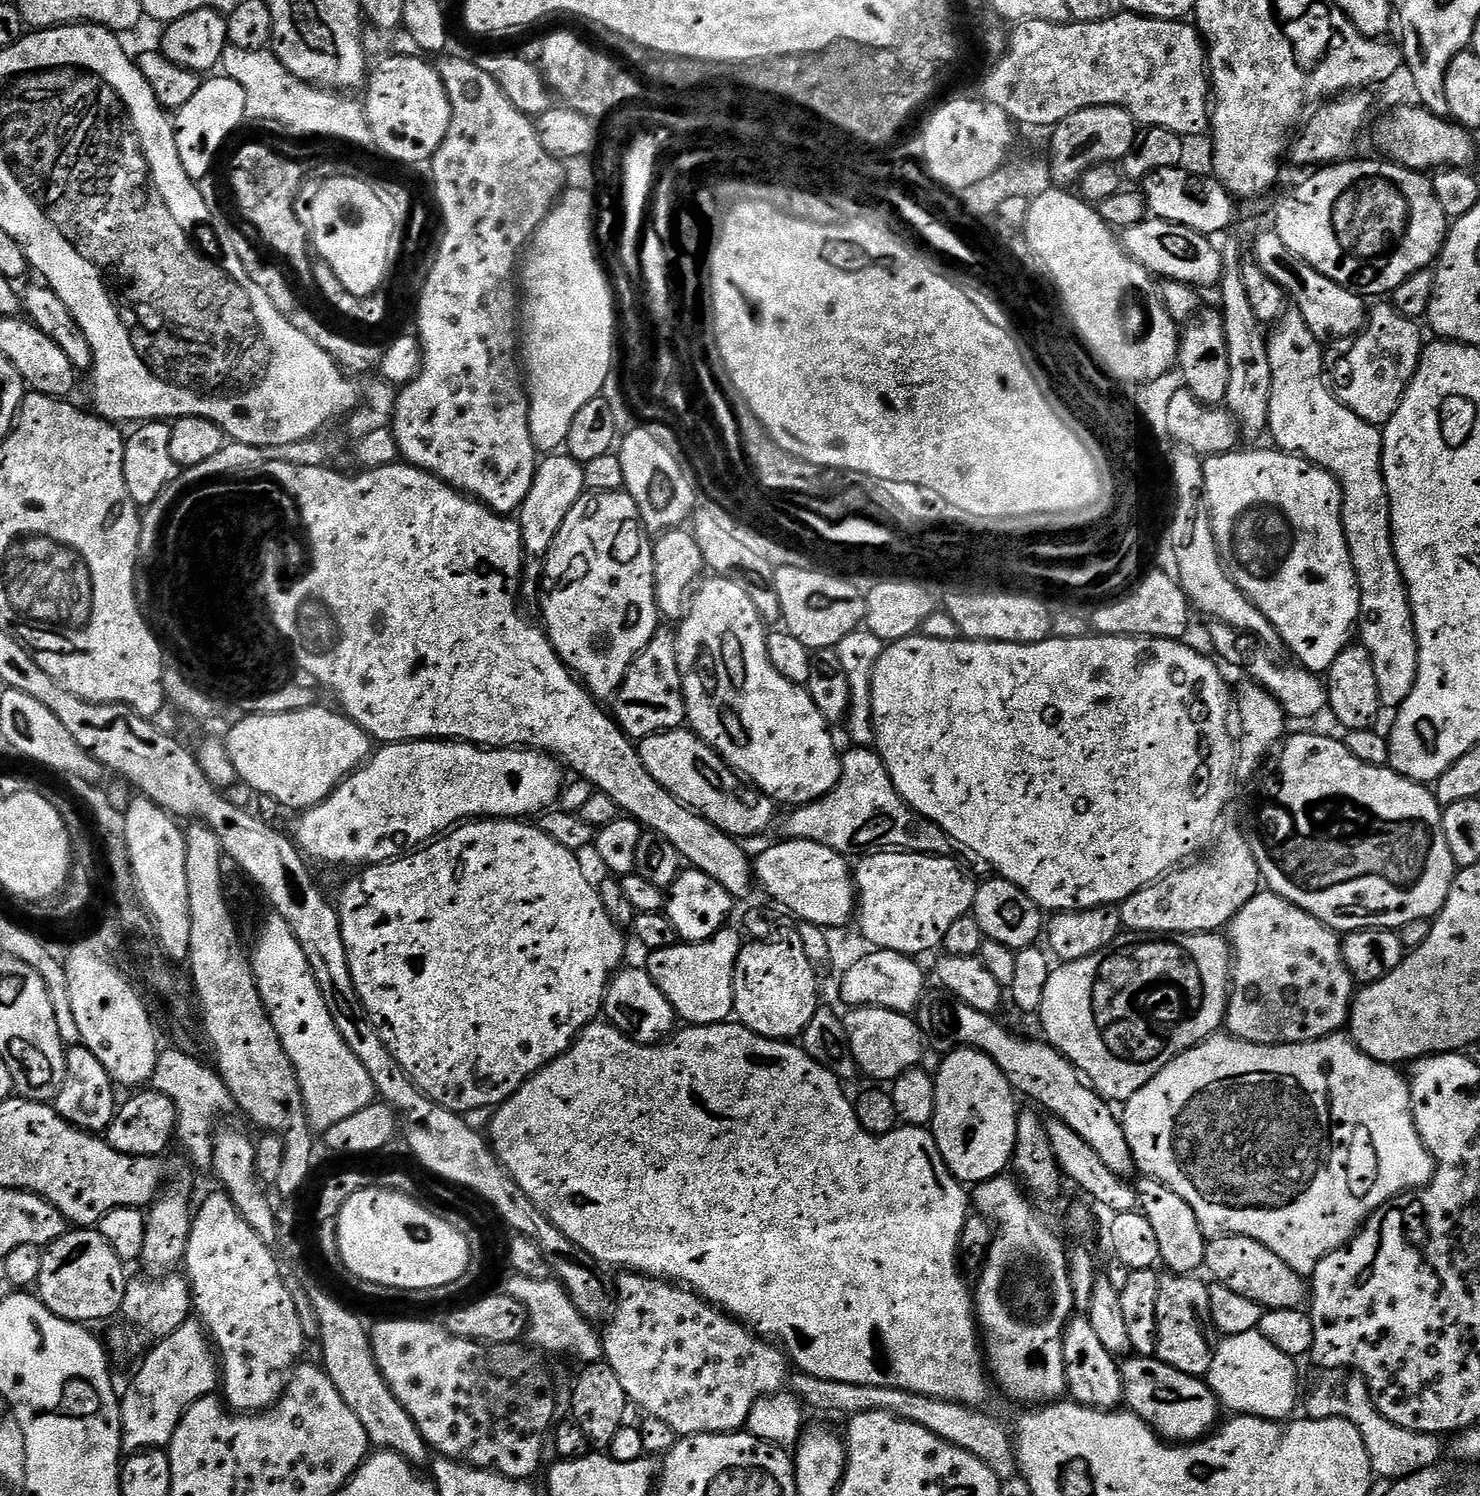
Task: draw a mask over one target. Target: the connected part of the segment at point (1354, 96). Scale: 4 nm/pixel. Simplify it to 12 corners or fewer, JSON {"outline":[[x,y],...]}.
{"outline":[[1367,91],[1321,103],[1291,141],[1293,162],[1327,166],[1355,153],[1372,112]]}

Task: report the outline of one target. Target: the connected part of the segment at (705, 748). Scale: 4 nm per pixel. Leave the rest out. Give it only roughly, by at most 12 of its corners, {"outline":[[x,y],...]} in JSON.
{"outline":[[691,730],[638,751],[654,782],[726,833],[756,836],[733,769]]}

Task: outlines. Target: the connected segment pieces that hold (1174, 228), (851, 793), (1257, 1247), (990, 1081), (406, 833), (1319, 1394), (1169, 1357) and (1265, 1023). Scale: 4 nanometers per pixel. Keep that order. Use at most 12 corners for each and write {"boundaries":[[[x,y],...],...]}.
{"boundaries":[[[1145,218],[1122,243],[1153,277],[1219,285],[1224,260],[1193,228]],[[852,746],[840,781],[779,835],[845,854],[955,857],[950,834],[896,793],[880,753]],[[1212,1236],[1204,1268],[1265,1310],[1300,1308],[1305,1277],[1254,1238]],[[978,1050],[943,1057],[930,1131],[953,1176],[1005,1175],[1018,1105]],[[384,744],[296,820],[305,857],[386,864],[551,809],[539,750]],[[1323,1369],[1306,1400],[1311,1420],[1357,1427],[1373,1473],[1397,1480],[1435,1467],[1433,1433],[1377,1409],[1364,1376]],[[1164,1274],[1158,1294],[1162,1362],[1204,1378],[1214,1329],[1208,1284]],[[1277,892],[1228,924],[1226,1032],[1305,1044],[1348,1023],[1341,937]]]}

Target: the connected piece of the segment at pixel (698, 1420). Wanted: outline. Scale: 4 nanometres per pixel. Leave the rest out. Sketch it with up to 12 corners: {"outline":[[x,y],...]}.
{"outline":[[621,1271],[603,1363],[677,1437],[738,1432],[783,1348]]}

